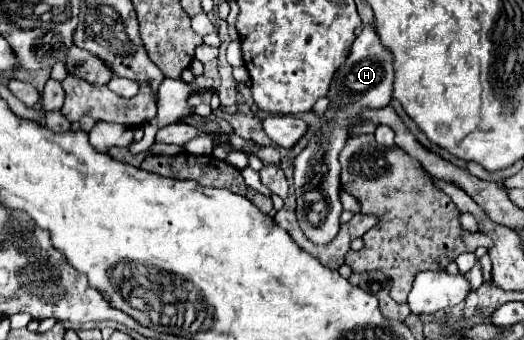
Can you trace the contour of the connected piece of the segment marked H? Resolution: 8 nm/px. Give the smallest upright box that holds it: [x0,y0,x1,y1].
[292,27,394,245]

